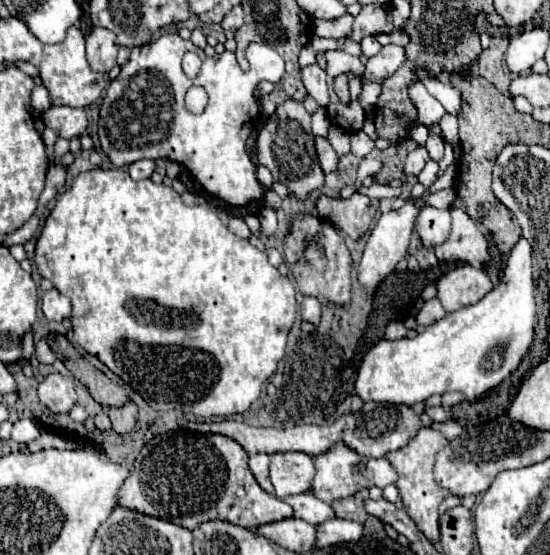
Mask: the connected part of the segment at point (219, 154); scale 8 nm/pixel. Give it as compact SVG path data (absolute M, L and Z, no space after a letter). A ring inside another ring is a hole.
M165 33L155 41L133 47L129 61L121 67L119 77L111 81L101 105L99 135L103 153L109 155L115 167L131 165L137 159L161 157L183 163L207 193L217 195L229 205L247 205L253 199L261 199L263 187L255 177L255 167L245 151L245 141L251 135L253 119L261 113L257 85L263 80L279 82L285 63L266 43L250 44L245 54L249 71L239 67L231 51L225 51L219 59L211 59L203 49L181 39L177 33ZM189 51L203 59L195 79L189 79L181 69L181 59ZM191 85L201 85L209 93L209 103L201 115L193 115L185 109L183 99Z

